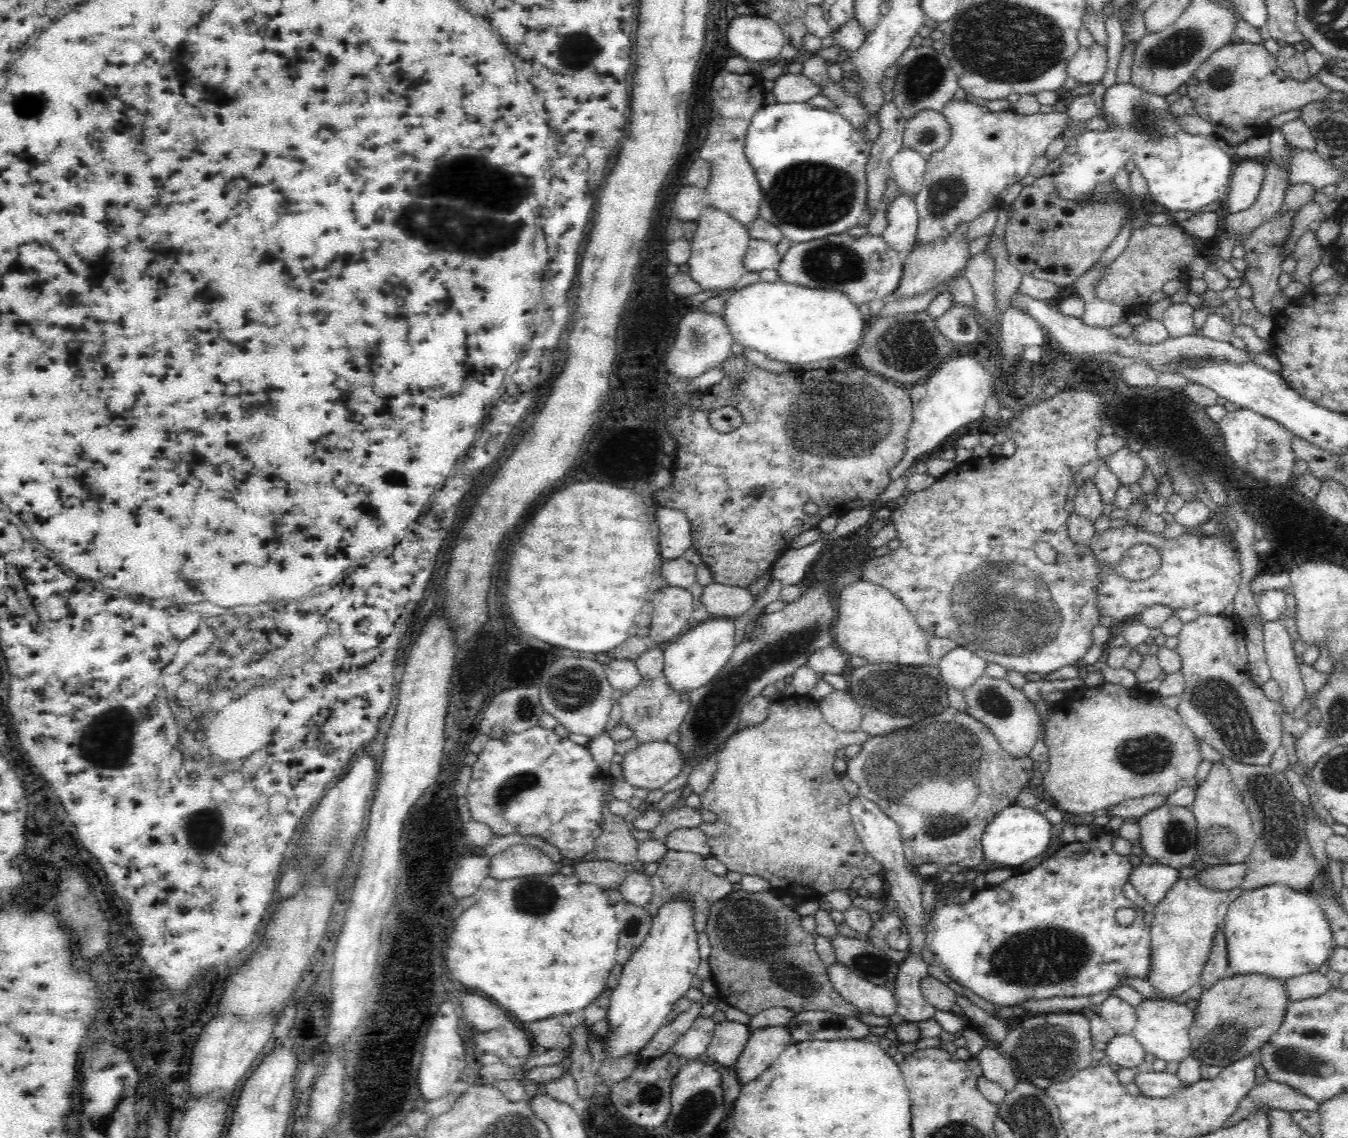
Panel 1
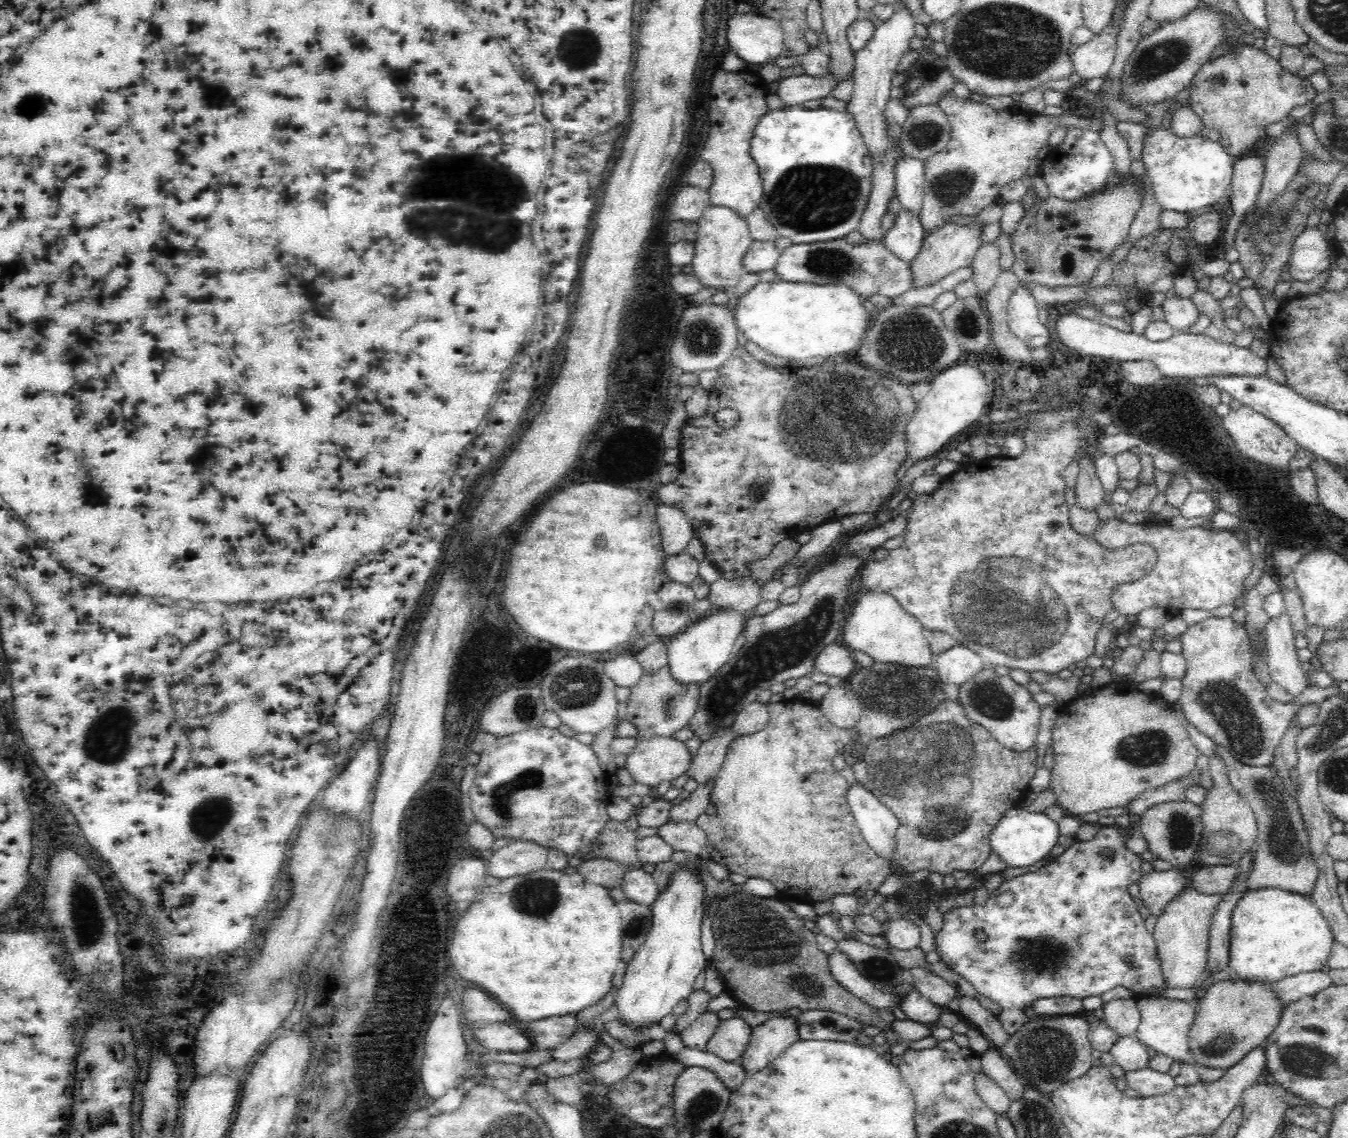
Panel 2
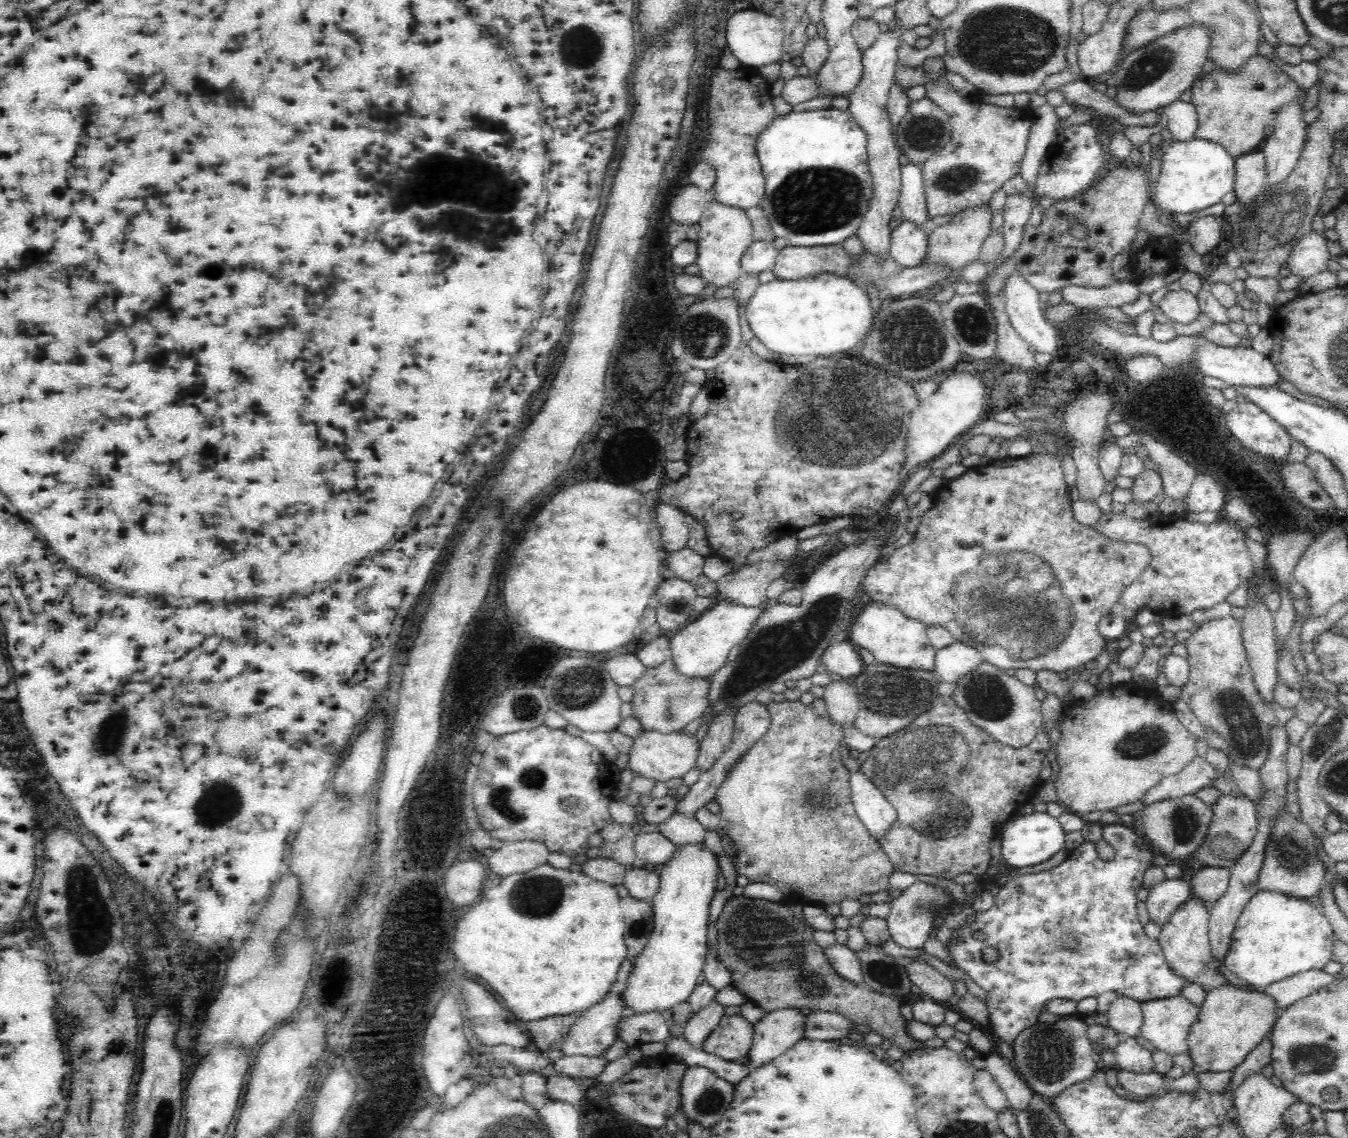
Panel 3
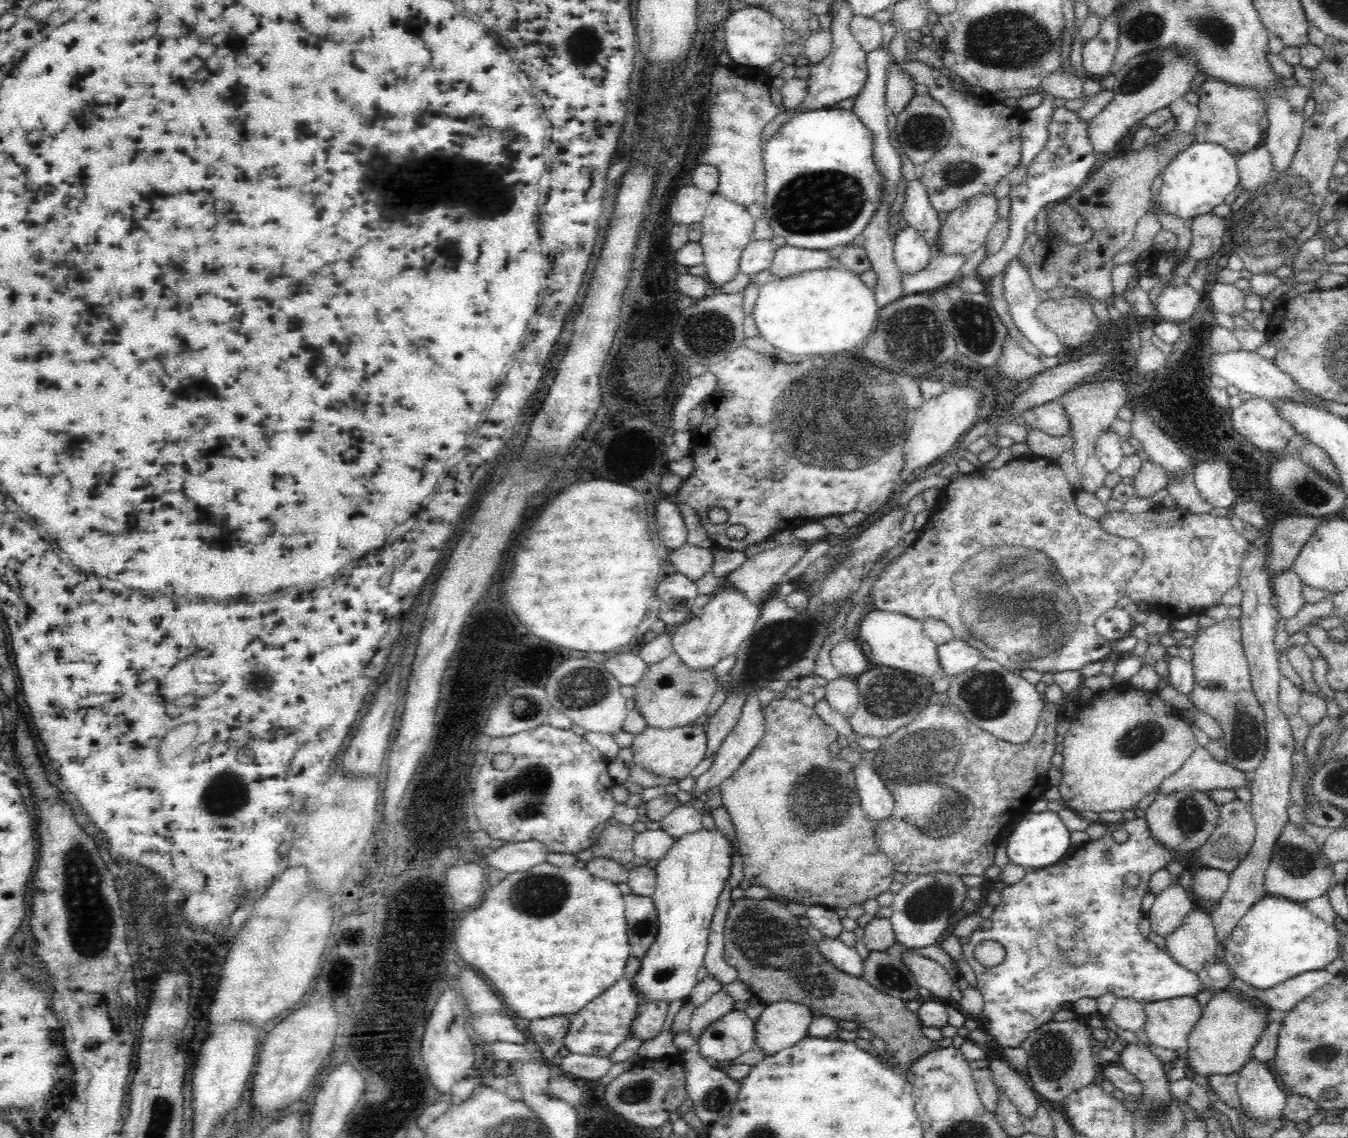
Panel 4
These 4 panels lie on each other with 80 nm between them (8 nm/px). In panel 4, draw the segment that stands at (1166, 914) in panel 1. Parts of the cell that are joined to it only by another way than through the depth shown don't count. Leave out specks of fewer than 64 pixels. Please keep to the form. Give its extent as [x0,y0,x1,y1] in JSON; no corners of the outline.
[1164,904,1220,974]

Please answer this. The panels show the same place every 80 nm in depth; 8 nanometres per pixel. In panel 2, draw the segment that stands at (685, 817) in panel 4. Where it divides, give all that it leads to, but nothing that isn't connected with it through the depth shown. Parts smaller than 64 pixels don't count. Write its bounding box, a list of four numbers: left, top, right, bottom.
[657,822,710,859]

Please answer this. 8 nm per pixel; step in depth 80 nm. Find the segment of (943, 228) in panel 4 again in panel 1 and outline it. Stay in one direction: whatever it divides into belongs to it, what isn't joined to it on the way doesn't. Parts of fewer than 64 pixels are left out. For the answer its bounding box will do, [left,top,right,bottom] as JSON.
[888,232,969,301]

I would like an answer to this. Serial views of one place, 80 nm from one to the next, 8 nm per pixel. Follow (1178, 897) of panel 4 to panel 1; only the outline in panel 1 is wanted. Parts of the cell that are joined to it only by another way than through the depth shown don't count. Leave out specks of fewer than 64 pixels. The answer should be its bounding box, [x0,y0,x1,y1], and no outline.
[1128,863,1178,906]

